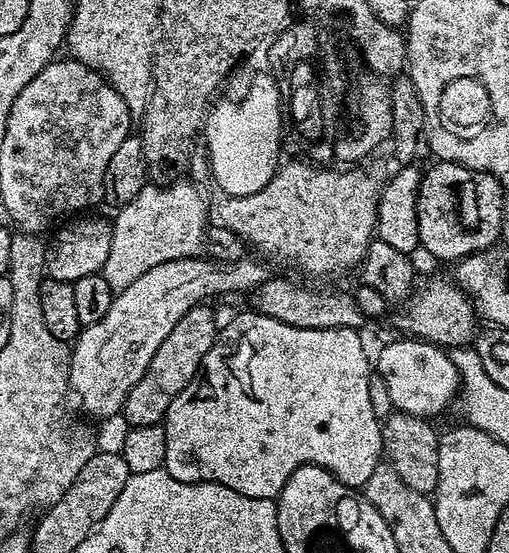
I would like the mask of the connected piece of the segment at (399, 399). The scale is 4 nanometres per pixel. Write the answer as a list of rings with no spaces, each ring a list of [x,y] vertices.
[[[397,338],[393,340],[378,356],[375,356],[381,364],[389,364],[383,370],[383,377],[390,390],[391,402],[397,410],[425,410],[421,408],[445,408],[449,404],[449,399],[456,397],[459,392],[459,377],[457,367],[453,364],[452,355],[448,351],[442,350],[435,344],[429,344],[426,340],[416,338]]]

